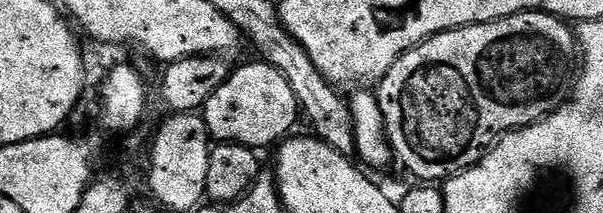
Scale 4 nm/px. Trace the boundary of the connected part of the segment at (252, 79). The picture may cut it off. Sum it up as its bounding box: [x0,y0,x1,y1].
[201,62,301,150]

